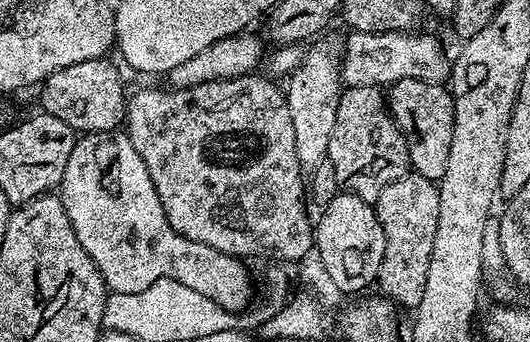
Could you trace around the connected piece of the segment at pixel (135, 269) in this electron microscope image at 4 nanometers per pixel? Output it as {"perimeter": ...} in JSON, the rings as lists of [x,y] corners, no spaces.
{"perimeter":[[[105,130],[95,134],[82,134],[75,141],[72,156],[68,156],[68,164],[64,167],[60,197],[64,212],[68,212],[68,220],[72,220],[76,240],[80,240],[80,244],[84,244],[84,252],[92,256],[100,276],[106,281],[107,291],[135,294],[144,292],[144,288],[156,284],[156,280],[171,278],[184,284],[184,288],[192,288],[192,292],[200,292],[200,296],[208,296],[225,310],[242,312],[251,305],[247,263],[241,258],[216,252],[216,248],[208,248],[208,244],[188,240],[175,232],[168,224],[168,216],[164,216],[160,196],[156,196],[152,176],[148,176],[148,168],[144,168],[140,152],[132,148],[132,140],[124,132]]]}

